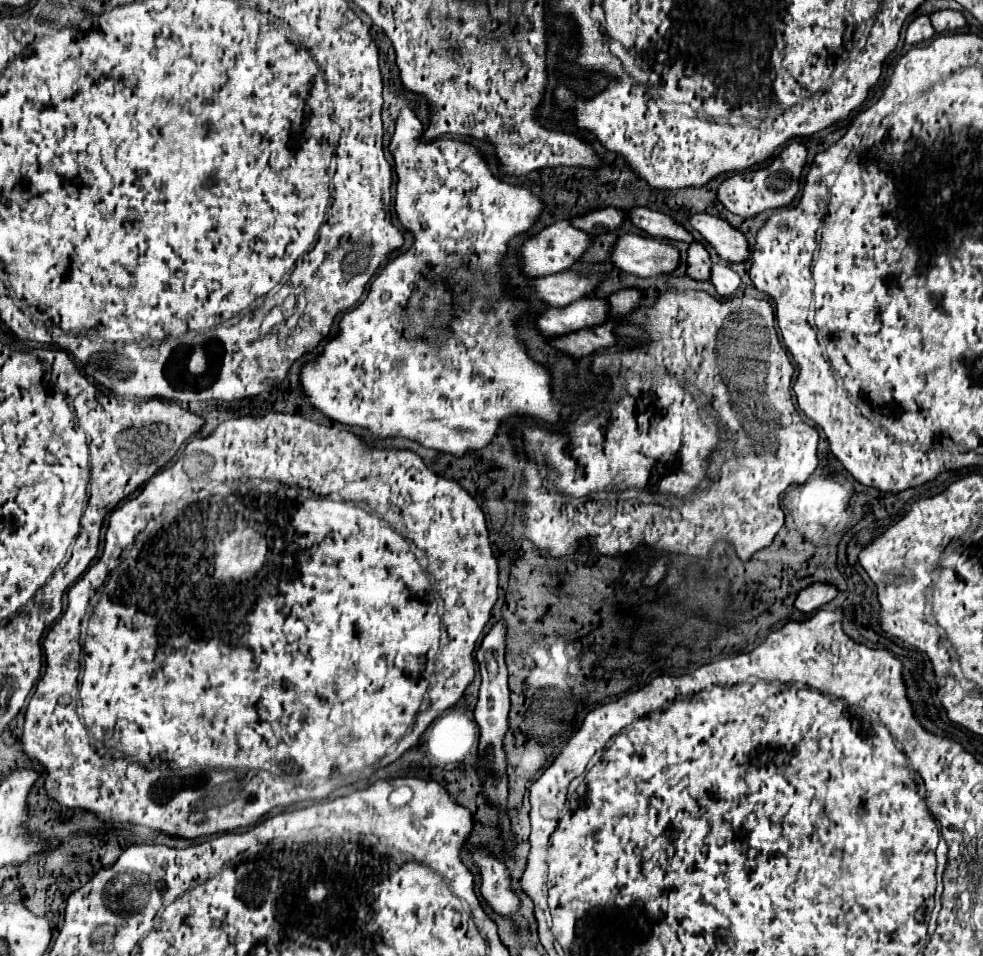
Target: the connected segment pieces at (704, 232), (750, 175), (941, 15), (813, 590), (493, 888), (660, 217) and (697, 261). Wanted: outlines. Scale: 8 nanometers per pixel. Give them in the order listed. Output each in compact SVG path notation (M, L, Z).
M696 213L690 219L690 225L716 249L716 253L726 259L728 263L744 263L750 259L752 249L742 231L732 227L728 221L708 215L708 213Z
M794 141L790 143L778 157L774 157L772 165L764 167L764 169L748 169L742 173L732 175L730 179L726 179L720 189L718 189L718 199L720 203L724 203L724 207L728 211L732 211L734 215L740 217L754 217L762 211L770 211L770 209L782 209L788 207L796 193L800 191L800 179L802 179L802 169L806 165L808 159L808 151L802 143Z
M944 9L944 11L936 11L930 15L930 21L932 21L932 27L938 31L938 33L944 33L944 31L952 31L952 29L960 29L964 27L966 19L960 11L950 11L950 9Z
M812 583L810 587L806 587L806 589L802 589L798 593L798 599L796 599L794 607L798 611L802 611L802 613L812 613L818 607L830 603L836 595L838 595L838 589L834 585L828 585L828 583Z
M480 851L480 853L472 853L476 865L480 867L480 873L482 873L482 895L484 899L488 901L488 905L504 915L504 917L510 917L518 911L518 897L512 893L510 889L510 873L506 869L506 865L498 859L492 859L486 855L486 851Z
M636 207L628 211L630 223L636 227L644 229L652 237L662 237L662 239L676 239L676 241L686 241L692 243L694 237L690 231L684 229L682 223L672 219L670 215L664 215L660 211L652 211L648 207Z
M698 241L692 243L690 249L688 249L688 271L686 273L692 279L710 279L710 273L712 273L710 253Z

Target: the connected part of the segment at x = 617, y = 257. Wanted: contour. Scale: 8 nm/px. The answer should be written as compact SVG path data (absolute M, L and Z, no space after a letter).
M622 235L612 251L612 263L638 277L666 275L678 269L680 251L678 247L652 237Z

